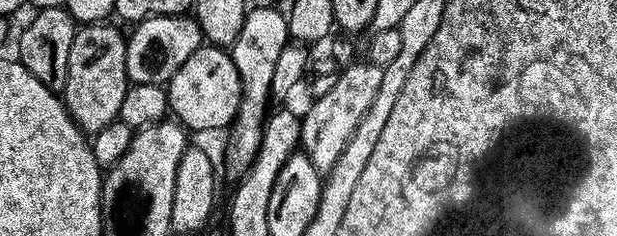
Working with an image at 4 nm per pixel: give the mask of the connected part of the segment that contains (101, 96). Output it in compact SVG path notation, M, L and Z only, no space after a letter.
M111 22L85 24L76 31L69 46L69 66L65 74L65 86L61 93L67 113L75 119L75 125L84 134L105 130L119 119L121 101L129 87L126 72L126 48L128 37Z

